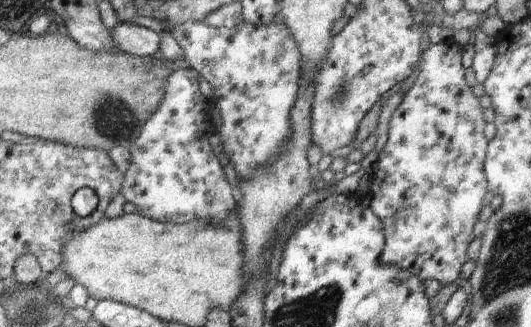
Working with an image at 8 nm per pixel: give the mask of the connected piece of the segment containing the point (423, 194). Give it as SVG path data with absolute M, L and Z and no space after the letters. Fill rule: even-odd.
M450 38L436 45L431 45L428 50L425 51L423 57L419 60L419 75L415 78L415 82L405 93L401 104L394 110L393 116L388 131L388 140L381 151L379 151L378 158L375 158L373 167L373 178L368 193L368 204L370 209L378 216L383 222L384 233L386 236L386 243L383 247L382 261L387 264L398 266L400 269L409 270L411 274L419 277L423 282L434 280L440 282L442 286L446 284L453 284L461 278L461 268L463 264L468 262L467 260L467 247L474 239L472 232L473 226L480 218L480 212L482 211L483 200L485 200L485 194L487 194L488 182L484 173L484 160L486 159L486 152L488 142L483 134L483 128L486 125L485 119L483 119L484 108L480 103L480 98L477 97L471 87L467 85L465 81L465 67L461 63L461 47L455 42L455 39ZM402 213L401 220L395 220L393 216L395 214Z

